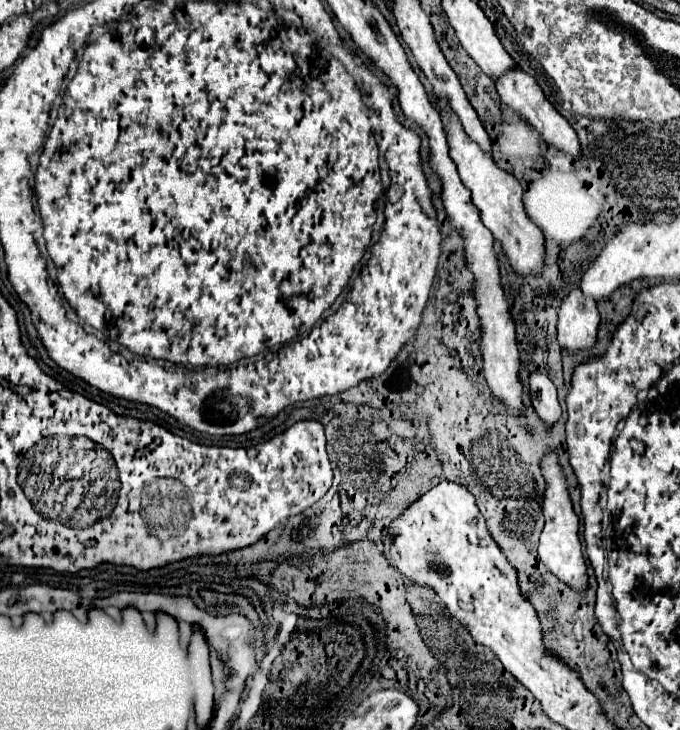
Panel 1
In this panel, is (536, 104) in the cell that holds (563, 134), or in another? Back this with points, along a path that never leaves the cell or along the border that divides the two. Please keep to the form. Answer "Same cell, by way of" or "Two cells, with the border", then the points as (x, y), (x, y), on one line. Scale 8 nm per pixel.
Same cell, by way of (547, 121)

